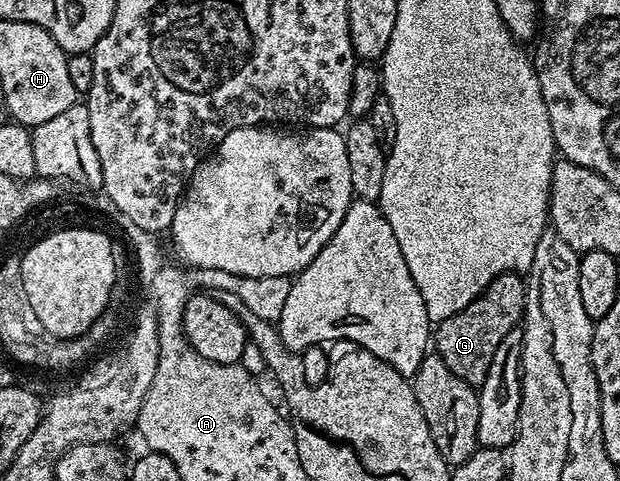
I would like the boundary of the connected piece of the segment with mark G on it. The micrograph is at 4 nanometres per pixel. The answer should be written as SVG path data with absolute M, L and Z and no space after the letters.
M512 273L498 275L476 299L469 301L461 313L453 313L453 317L445 317L445 321L434 324L433 351L449 365L461 381L476 389L483 386L489 373L489 365L493 361L493 353L497 353L497 345L510 331L520 326L525 310L525 279L522 274Z

